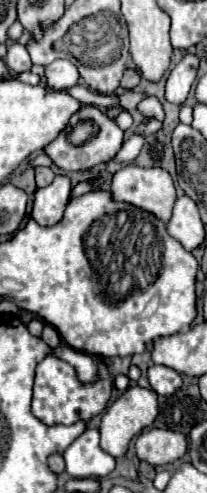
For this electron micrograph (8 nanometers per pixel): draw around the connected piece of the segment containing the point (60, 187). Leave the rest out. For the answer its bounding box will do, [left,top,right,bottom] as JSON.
[30,175,72,227]

